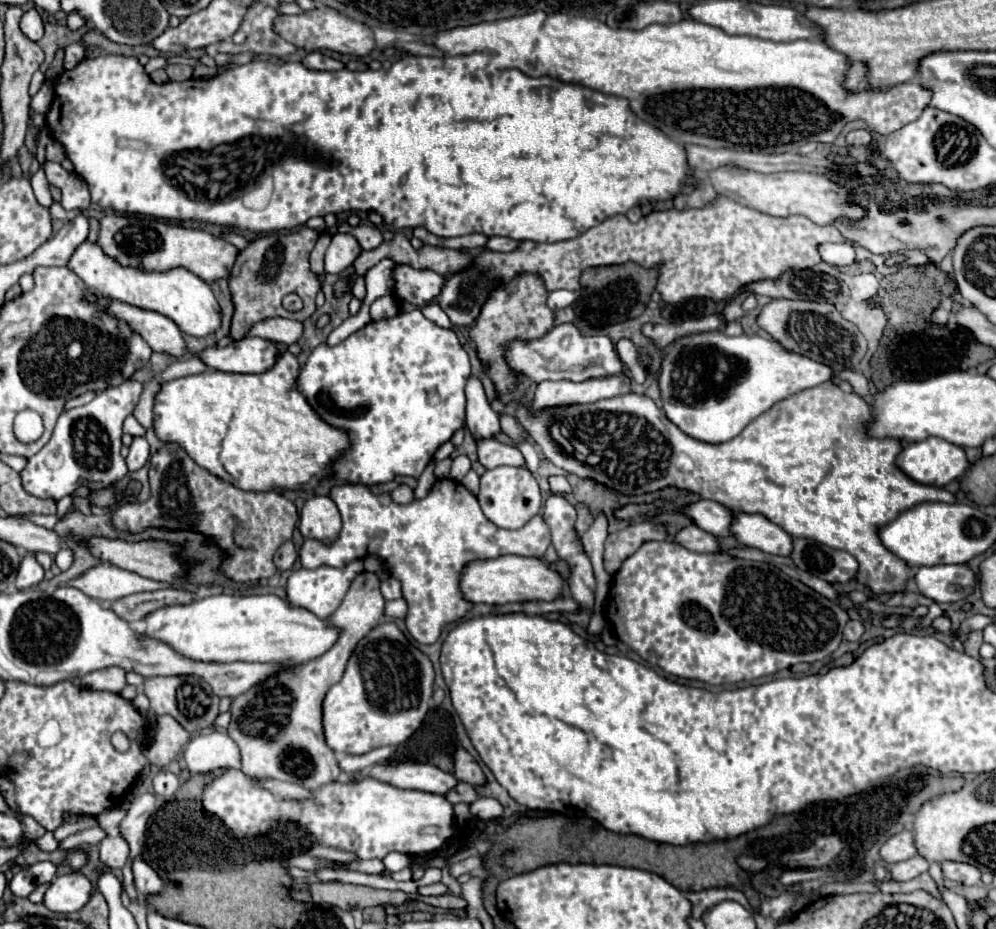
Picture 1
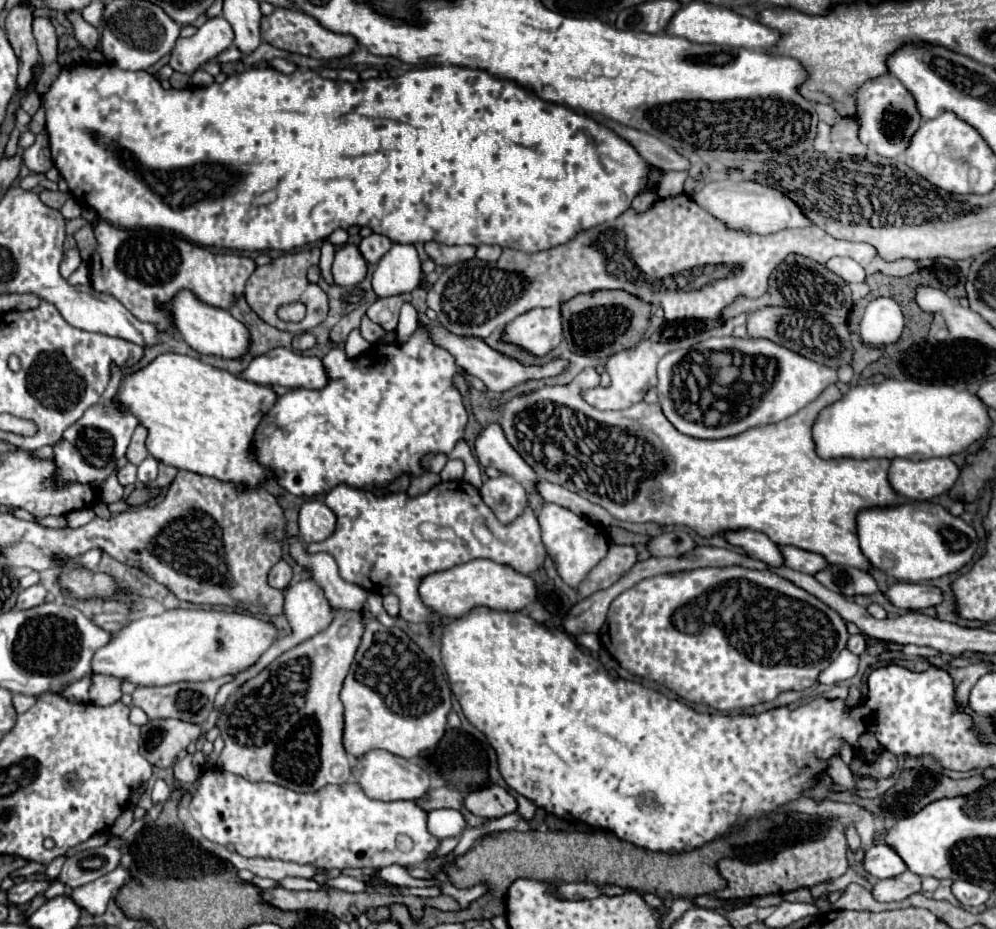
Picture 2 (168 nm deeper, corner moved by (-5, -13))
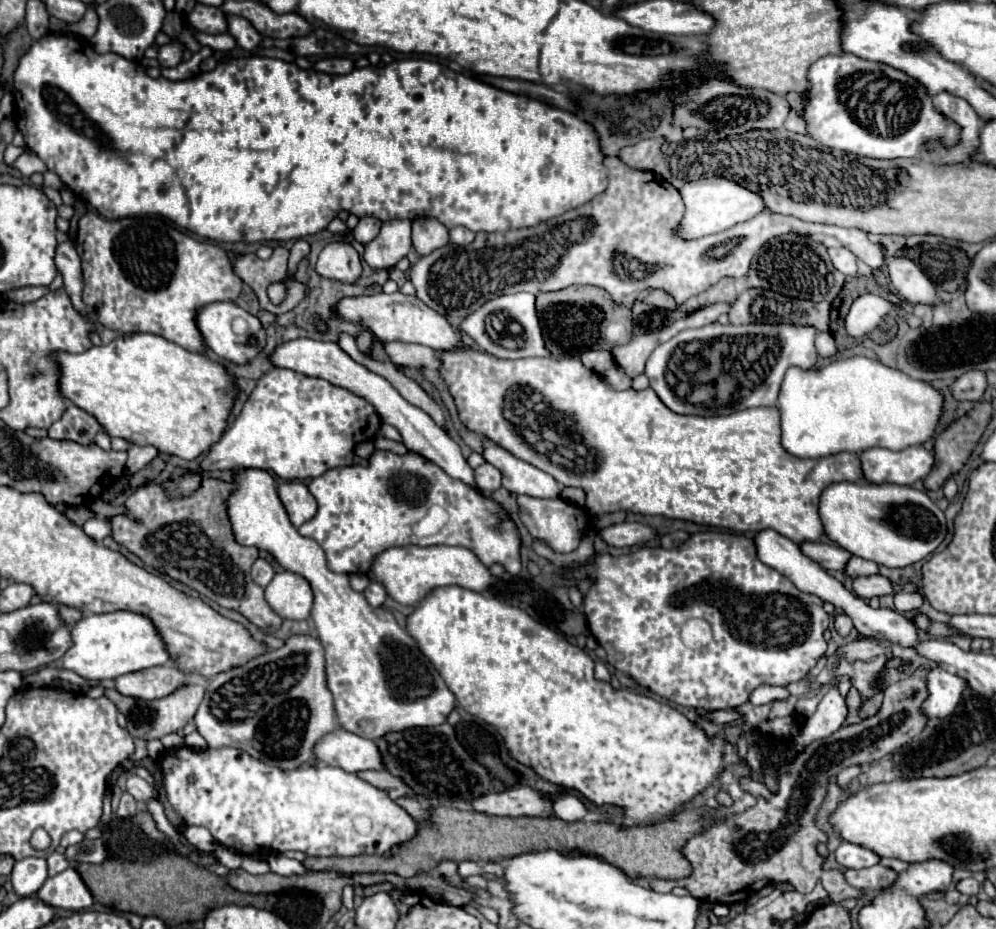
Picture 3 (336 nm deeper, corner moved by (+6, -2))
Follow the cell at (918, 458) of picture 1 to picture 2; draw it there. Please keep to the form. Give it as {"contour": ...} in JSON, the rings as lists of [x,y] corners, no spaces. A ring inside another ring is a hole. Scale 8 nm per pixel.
{"contour":[[[930,457],[924,461],[894,459],[888,481],[904,501],[930,501],[954,487],[960,467],[950,457]]]}

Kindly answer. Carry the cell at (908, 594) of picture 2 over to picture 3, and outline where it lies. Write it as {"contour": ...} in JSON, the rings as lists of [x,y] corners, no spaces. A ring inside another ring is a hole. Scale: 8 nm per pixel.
{"contour":[[[863,576],[863,578],[853,578],[853,594],[869,600],[873,596],[883,596],[891,594],[891,582],[885,576]]]}

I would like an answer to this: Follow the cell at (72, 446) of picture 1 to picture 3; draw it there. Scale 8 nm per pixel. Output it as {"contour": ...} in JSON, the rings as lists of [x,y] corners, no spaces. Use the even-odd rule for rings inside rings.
{"contour":[[[69,404],[63,416],[49,428],[49,436],[55,440],[73,440],[79,444],[93,444],[95,434],[101,430],[99,422],[85,410]]]}

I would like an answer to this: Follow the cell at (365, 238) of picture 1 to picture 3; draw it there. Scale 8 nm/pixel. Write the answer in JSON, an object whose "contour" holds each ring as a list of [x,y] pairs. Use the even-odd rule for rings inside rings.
{"contour":[[[371,216],[359,218],[359,224],[353,228],[353,236],[355,236],[355,240],[361,242],[361,244],[371,242],[371,240],[379,234],[381,224],[383,224],[383,222],[379,222],[379,218],[371,218]]]}

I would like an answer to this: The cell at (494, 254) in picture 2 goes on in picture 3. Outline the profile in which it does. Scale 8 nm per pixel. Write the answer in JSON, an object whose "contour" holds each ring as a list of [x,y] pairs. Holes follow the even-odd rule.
{"contour":[[[457,226],[457,228],[449,230],[449,240],[457,246],[467,246],[473,242],[473,238],[475,238],[475,232],[467,230],[465,226]]]}

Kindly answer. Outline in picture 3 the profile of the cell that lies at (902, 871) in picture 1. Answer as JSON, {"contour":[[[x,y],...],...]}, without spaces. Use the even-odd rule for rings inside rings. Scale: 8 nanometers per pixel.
{"contour":[[[875,864],[871,868],[863,868],[863,870],[845,870],[843,876],[847,878],[847,882],[859,890],[881,890],[887,888],[895,882],[895,872],[891,868],[885,868],[881,864]]]}

